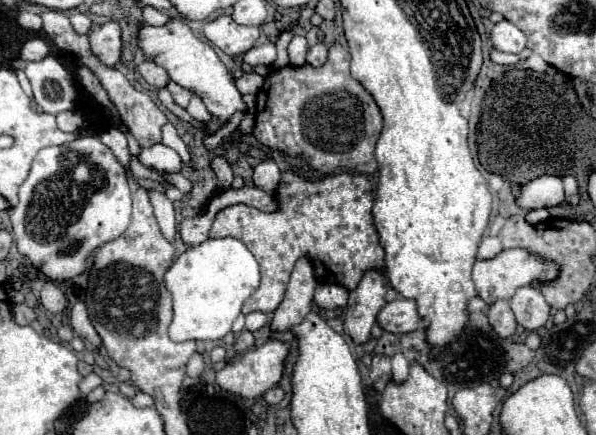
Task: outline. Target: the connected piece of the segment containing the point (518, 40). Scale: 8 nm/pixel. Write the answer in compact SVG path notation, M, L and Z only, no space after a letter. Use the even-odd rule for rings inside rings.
M503 20L493 26L491 42L493 42L493 48L497 48L501 52L519 54L525 48L525 34L515 24Z

